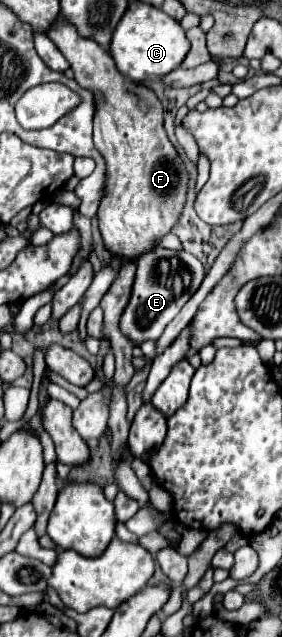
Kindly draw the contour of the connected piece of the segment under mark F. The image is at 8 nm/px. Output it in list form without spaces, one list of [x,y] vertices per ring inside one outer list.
[[[59,16],[59,20],[51,26],[47,34],[53,40],[53,44],[61,50],[61,54],[67,58],[67,62],[71,64],[77,84],[93,90],[95,94],[97,112],[95,112],[95,124],[93,124],[93,142],[95,142],[95,148],[105,158],[105,166],[107,166],[105,188],[103,188],[103,196],[101,196],[99,212],[97,212],[99,230],[101,230],[105,248],[113,256],[121,258],[121,262],[133,262],[139,256],[147,254],[147,250],[155,250],[159,246],[159,240],[177,226],[185,200],[187,200],[189,172],[183,160],[177,160],[179,154],[163,130],[163,108],[153,90],[125,78],[115,68],[115,62],[107,54],[107,50],[103,50],[93,40],[81,38],[77,30],[69,26],[69,22],[63,16]]]

